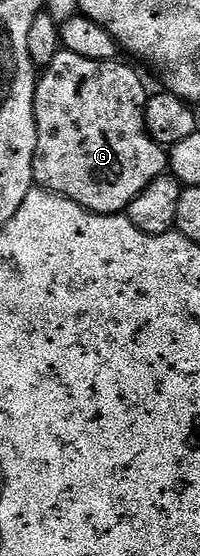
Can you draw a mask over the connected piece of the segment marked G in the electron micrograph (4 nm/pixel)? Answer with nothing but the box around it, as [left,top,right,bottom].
[34,50,168,214]

